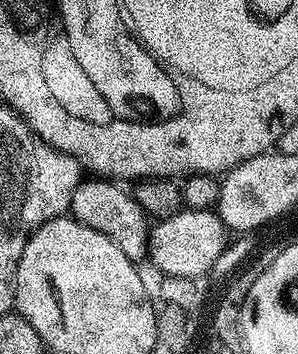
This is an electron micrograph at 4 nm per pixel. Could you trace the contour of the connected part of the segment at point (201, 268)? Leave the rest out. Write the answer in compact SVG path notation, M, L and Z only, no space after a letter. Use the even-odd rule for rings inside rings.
M182 210L170 218L159 221L151 229L150 260L164 271L165 277L204 278L215 269L218 258L223 254L229 240L229 229L224 227L215 211Z

